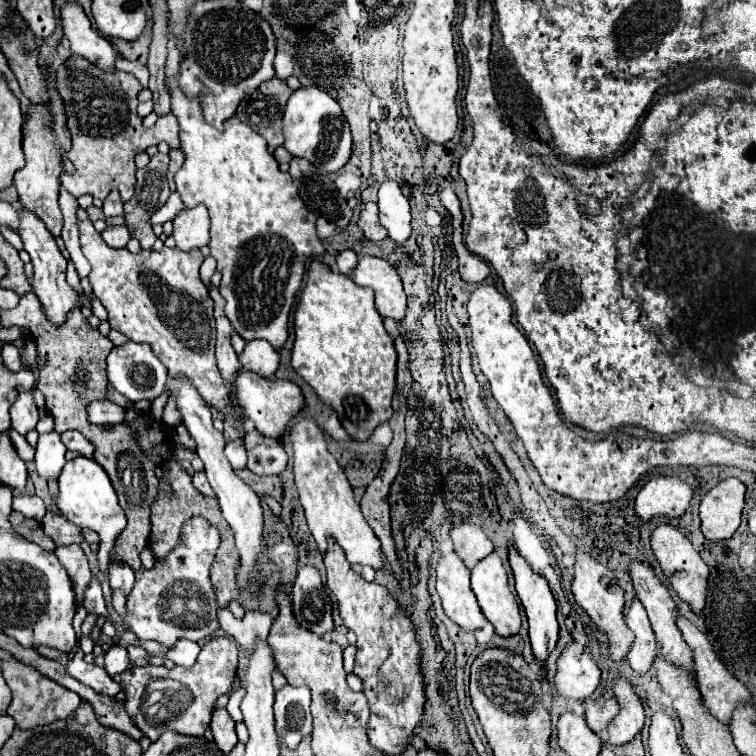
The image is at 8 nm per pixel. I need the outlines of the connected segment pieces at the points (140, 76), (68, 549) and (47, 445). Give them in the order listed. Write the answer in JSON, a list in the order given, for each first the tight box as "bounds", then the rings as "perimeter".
[{"bounds":[115,58,149,89],"perimeter":[[[119,58],[118,61],[115,63],[115,67],[118,70],[132,73],[140,82],[143,89],[148,88],[148,82],[149,82],[149,71],[146,66],[143,66],[140,63],[137,62],[130,62],[126,59]]]},{"bounds":[56,545,90,605],"perimeter":[[[66,545],[66,547],[58,547],[56,557],[60,559],[60,563],[66,567],[72,583],[74,583],[74,591],[76,591],[76,605],[82,601],[82,591],[84,587],[90,583],[90,569],[88,569],[88,561],[86,555],[82,551],[80,545]]]},{"bounds":[36,431,66,477],"perimeter":[[[50,431],[38,437],[38,445],[36,445],[36,469],[42,477],[58,477],[60,469],[64,467],[66,459],[66,445],[60,439],[60,433]]]}]

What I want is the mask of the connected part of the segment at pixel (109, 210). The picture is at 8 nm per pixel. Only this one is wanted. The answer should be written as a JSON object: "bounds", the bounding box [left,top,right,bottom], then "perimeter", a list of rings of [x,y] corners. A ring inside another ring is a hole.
{"bounds":[102,191,124,217],"perimeter":[[[112,191],[110,197],[104,201],[102,211],[104,211],[106,217],[118,217],[118,215],[124,213],[124,209],[122,209],[122,201],[120,201],[120,195],[118,195],[116,191]]]}

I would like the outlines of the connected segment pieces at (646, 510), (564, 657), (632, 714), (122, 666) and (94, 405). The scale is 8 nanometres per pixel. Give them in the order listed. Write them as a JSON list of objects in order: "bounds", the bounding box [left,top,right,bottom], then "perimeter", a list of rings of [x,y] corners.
[{"bounds":[636,477,692,523],"perimeter":[[[654,477],[636,497],[636,517],[640,523],[648,523],[654,517],[680,517],[686,513],[692,501],[692,487],[678,477]]]},{"bounds":[554,643,600,701],"perimeter":[[[572,643],[564,649],[556,663],[554,683],[562,697],[576,701],[588,699],[596,691],[600,683],[600,669],[584,645]]]},{"bounds":[608,673,644,745],"perimeter":[[[618,673],[612,681],[614,697],[620,701],[620,713],[608,725],[608,743],[620,745],[632,741],[644,727],[644,709],[632,685]]]},{"bounds":[104,645,130,677],"perimeter":[[[112,645],[104,655],[104,669],[108,671],[108,675],[118,677],[128,667],[130,667],[128,651],[124,647],[120,647],[120,645]]]},{"bounds":[86,399,124,425],"perimeter":[[[108,399],[92,401],[86,407],[86,413],[88,413],[88,421],[92,425],[106,425],[106,423],[122,423],[124,421],[124,409]]]}]

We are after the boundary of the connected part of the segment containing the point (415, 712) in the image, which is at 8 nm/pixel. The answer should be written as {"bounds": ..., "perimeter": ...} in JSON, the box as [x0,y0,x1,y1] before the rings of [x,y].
{"bounds":[324,541,426,755],"perimeter":[[[330,541],[324,565],[328,571],[328,587],[338,601],[340,619],[358,637],[354,675],[362,680],[362,693],[366,695],[370,707],[370,743],[388,755],[400,755],[408,737],[414,735],[414,729],[422,719],[426,699],[420,675],[420,647],[416,643],[414,625],[404,615],[396,599],[390,597],[386,587],[368,583],[362,579],[362,575],[352,571],[342,547],[336,541]]]}

